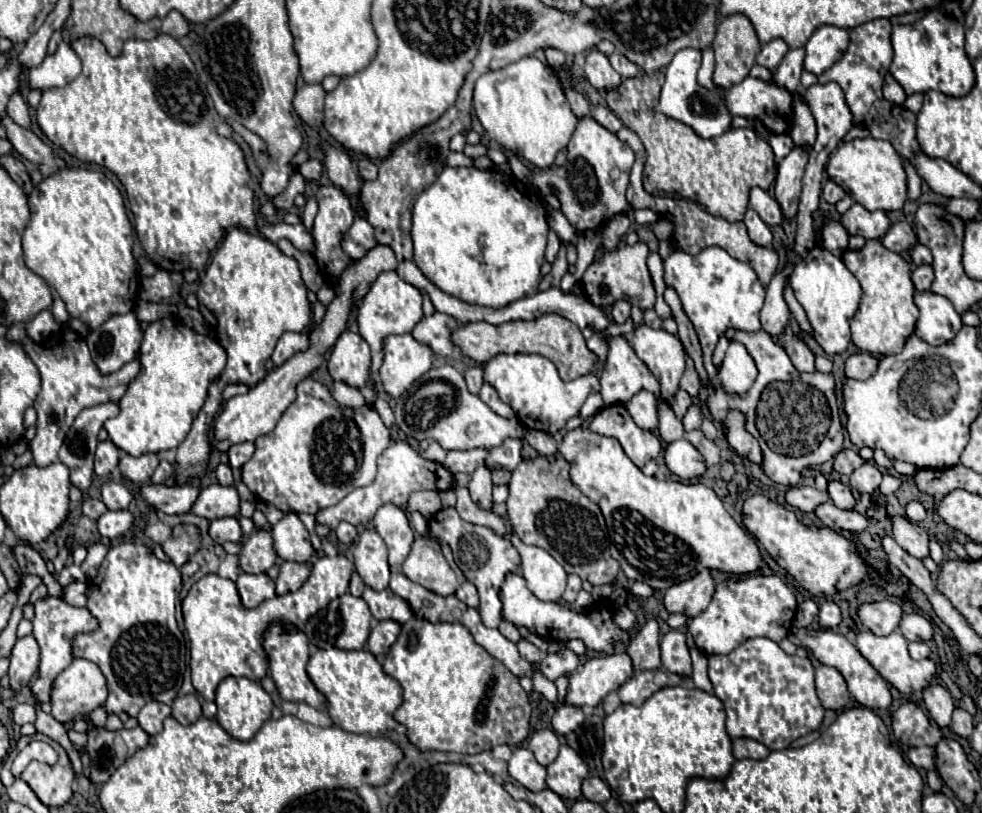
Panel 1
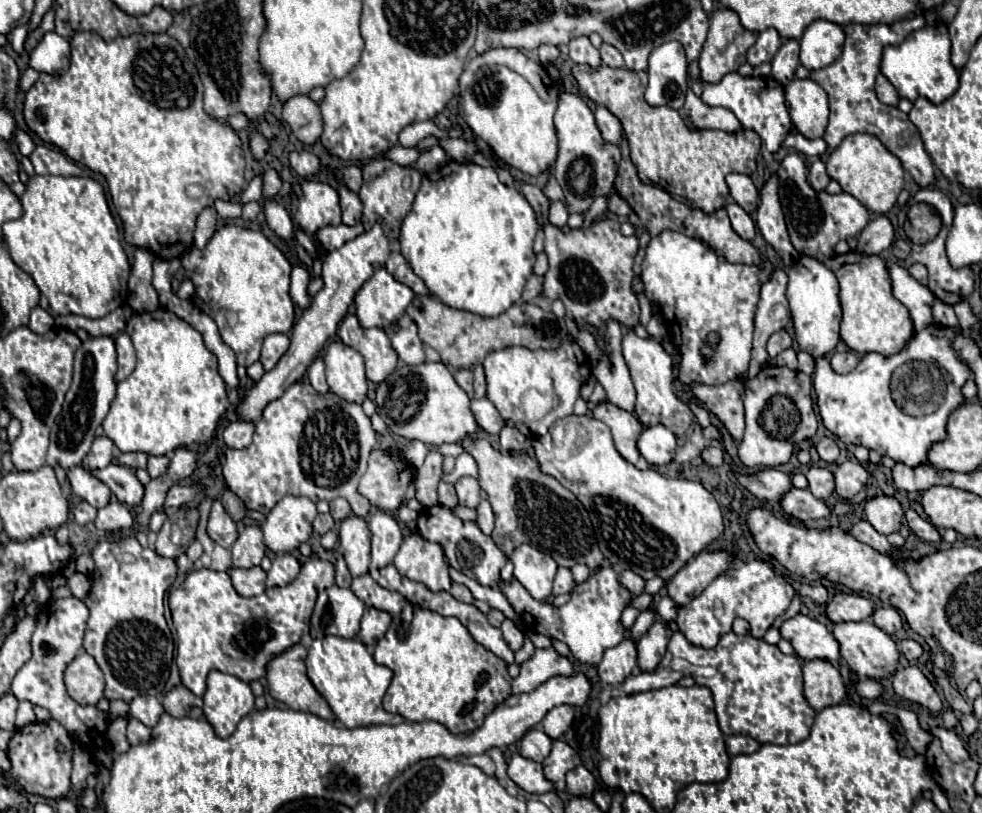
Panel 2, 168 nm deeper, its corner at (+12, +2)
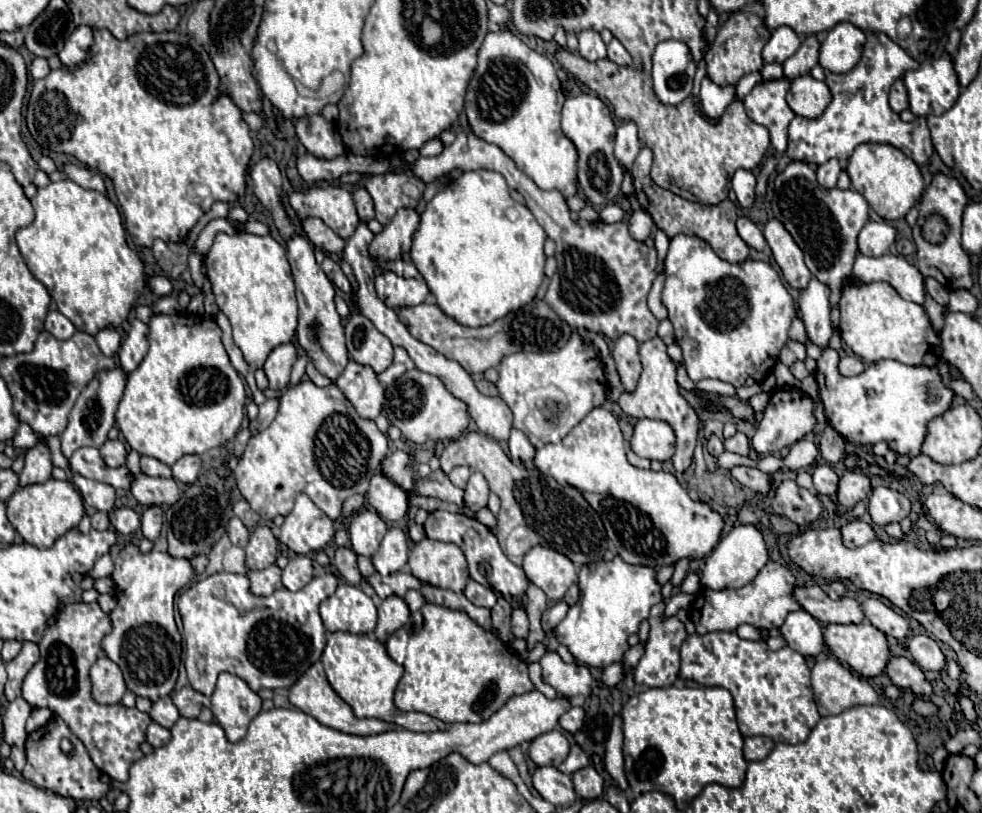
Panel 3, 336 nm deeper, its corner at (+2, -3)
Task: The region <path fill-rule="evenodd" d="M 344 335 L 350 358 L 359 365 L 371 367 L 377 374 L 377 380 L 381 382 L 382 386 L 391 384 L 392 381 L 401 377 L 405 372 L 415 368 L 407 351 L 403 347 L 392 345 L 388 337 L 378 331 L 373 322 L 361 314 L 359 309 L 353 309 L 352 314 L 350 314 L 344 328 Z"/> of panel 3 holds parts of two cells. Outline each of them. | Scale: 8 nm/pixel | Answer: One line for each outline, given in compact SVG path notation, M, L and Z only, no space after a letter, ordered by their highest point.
M353 309L344 328L350 358L359 365L368 365L375 374L385 371L394 356L394 345L378 331L359 309Z
M394 346L393 361L385 371L377 374L377 380L381 382L382 386L385 386L414 368L413 360L409 357L407 351L403 347Z

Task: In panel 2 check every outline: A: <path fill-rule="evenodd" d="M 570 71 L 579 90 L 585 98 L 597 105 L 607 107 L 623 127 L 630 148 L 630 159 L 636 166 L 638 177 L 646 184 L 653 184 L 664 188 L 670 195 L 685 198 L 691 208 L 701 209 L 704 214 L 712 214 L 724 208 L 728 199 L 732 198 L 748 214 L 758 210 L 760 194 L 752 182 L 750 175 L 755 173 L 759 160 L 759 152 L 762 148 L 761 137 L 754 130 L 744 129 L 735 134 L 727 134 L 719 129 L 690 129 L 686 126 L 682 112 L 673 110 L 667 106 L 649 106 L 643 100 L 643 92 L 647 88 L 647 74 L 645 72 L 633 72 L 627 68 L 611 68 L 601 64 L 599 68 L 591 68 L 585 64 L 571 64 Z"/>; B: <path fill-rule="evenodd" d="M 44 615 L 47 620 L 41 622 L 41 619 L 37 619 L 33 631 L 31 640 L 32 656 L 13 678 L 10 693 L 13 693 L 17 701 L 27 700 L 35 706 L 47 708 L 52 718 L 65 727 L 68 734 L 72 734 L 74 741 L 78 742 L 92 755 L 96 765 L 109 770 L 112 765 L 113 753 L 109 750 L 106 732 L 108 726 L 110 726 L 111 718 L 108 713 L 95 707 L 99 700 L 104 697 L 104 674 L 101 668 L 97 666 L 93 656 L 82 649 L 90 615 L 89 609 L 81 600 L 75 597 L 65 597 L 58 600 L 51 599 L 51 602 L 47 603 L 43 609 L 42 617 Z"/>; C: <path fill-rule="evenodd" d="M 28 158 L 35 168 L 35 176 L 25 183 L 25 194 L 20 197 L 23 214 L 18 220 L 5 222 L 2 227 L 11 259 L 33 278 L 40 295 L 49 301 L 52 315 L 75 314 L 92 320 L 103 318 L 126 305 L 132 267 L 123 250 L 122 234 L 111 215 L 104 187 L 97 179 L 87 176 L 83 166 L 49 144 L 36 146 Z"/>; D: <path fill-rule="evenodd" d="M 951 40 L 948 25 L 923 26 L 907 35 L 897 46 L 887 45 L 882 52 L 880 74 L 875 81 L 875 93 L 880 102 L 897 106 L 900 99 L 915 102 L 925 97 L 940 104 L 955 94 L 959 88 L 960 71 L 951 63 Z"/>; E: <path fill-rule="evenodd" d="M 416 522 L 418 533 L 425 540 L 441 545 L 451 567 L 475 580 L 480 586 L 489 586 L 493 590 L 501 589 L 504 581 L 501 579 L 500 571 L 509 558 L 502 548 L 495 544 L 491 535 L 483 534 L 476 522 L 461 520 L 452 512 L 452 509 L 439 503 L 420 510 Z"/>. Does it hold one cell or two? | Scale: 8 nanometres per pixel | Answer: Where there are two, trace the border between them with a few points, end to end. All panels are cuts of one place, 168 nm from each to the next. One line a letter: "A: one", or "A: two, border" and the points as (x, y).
A: two, border (749, 175), (732, 172), (725, 177), (731, 197)
B: two, border (82, 649), (63, 670), (64, 687), (66, 693), (80, 705), (94, 705)
C: two, border (84, 173), (67, 176), (52, 174), (35, 175)
D: two, border (880, 73), (896, 90), (900, 98)
E: one

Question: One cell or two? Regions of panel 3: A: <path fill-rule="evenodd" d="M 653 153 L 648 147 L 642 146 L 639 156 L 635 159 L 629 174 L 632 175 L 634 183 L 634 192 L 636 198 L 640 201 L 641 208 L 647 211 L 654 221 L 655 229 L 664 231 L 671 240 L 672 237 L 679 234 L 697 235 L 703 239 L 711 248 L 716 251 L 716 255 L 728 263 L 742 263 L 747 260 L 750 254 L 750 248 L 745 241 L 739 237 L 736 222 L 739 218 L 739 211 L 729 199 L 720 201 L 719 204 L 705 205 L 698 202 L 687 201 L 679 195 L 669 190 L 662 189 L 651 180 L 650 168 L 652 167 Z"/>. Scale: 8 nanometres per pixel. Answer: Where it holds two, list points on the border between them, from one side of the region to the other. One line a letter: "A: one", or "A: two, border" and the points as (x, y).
A: one

